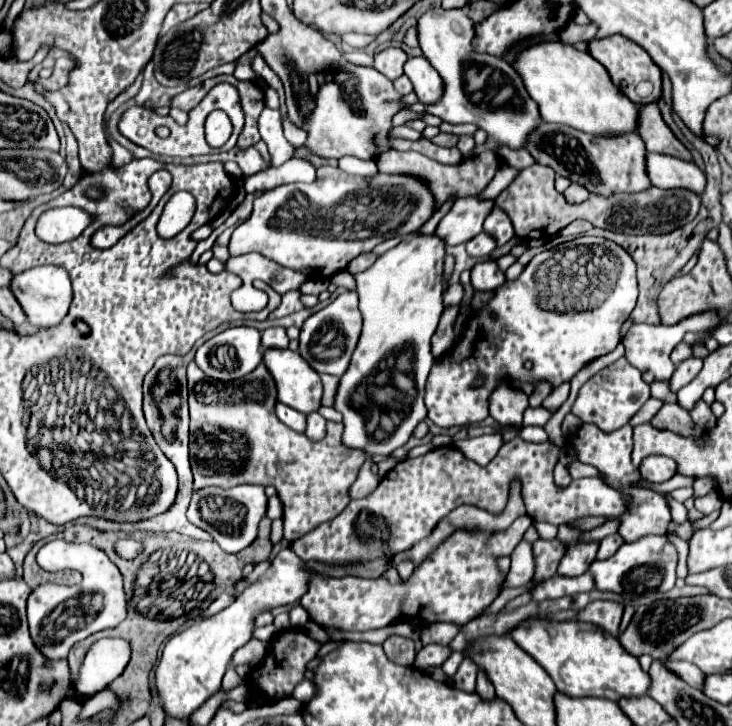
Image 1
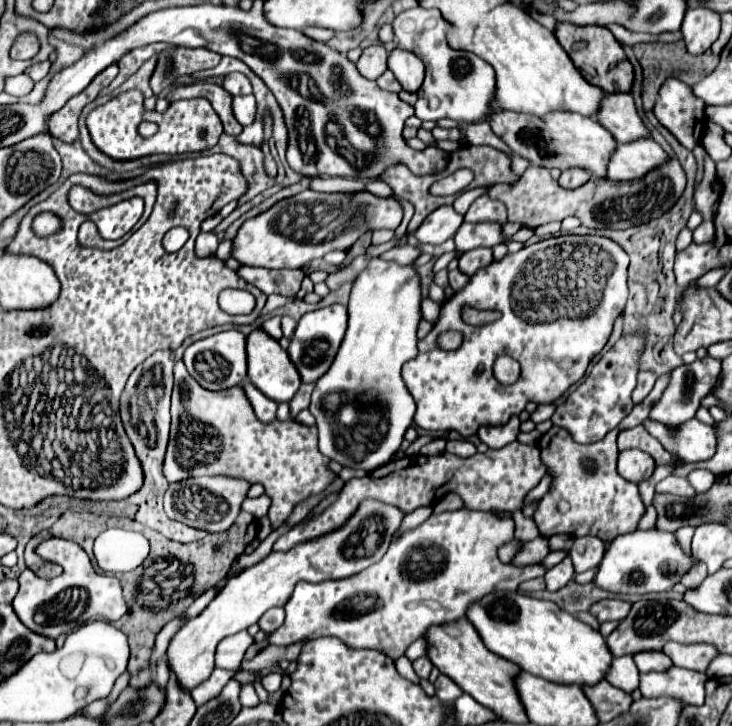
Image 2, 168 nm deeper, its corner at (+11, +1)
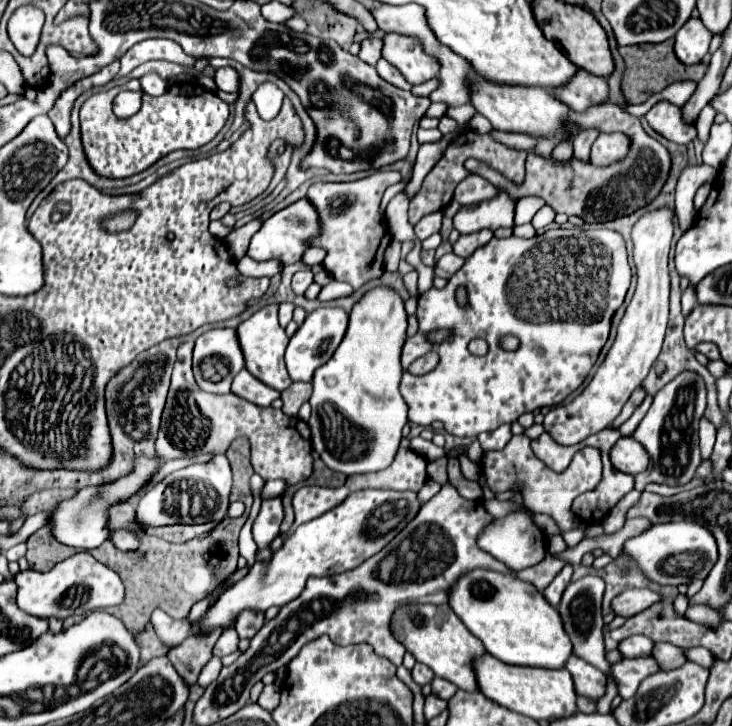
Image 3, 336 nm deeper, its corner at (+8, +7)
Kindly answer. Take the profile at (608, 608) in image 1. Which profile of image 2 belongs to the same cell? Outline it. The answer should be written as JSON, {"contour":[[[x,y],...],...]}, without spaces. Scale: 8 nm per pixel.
{"contour":[[[601,599],[601,601],[591,605],[589,613],[599,623],[605,623],[605,621],[621,621],[621,619],[625,619],[629,609],[631,609],[631,603],[627,603],[627,601],[621,601],[621,599]]]}

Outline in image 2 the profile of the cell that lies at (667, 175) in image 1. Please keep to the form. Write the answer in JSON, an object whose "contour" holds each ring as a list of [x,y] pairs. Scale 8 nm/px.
{"contour":[[[641,139],[627,145],[619,145],[609,163],[611,181],[635,181],[643,179],[649,171],[669,163],[669,155],[653,139]]]}

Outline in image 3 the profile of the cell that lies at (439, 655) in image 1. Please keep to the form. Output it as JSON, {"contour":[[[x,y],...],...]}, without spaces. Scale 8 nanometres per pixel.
{"contour":[[[416,663],[416,667],[412,669],[412,679],[414,683],[418,683],[420,687],[424,687],[426,683],[430,683],[434,679],[434,673],[430,667],[424,667],[422,663]]]}

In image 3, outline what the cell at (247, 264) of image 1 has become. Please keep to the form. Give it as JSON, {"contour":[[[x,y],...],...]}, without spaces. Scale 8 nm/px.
{"contour":[[[310,269],[308,271],[298,271],[292,277],[292,291],[296,295],[304,295],[304,291],[310,287],[310,283],[312,283],[312,271]]]}

